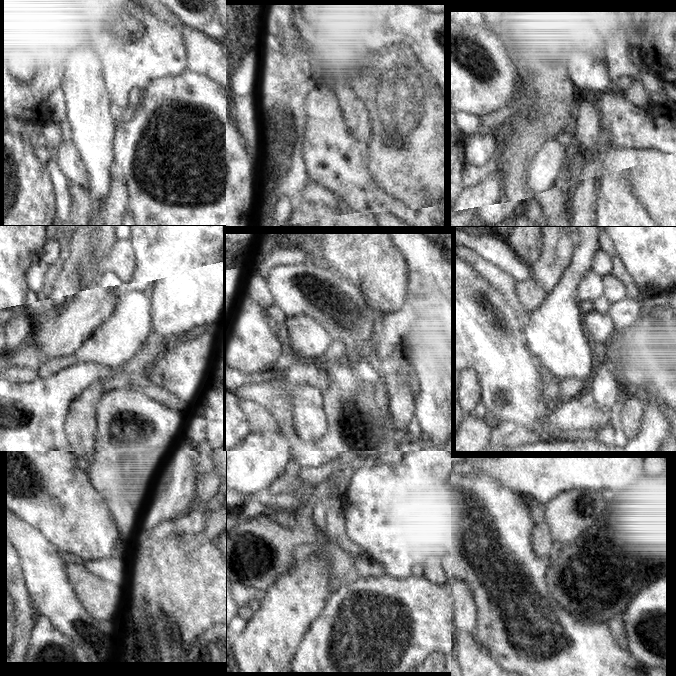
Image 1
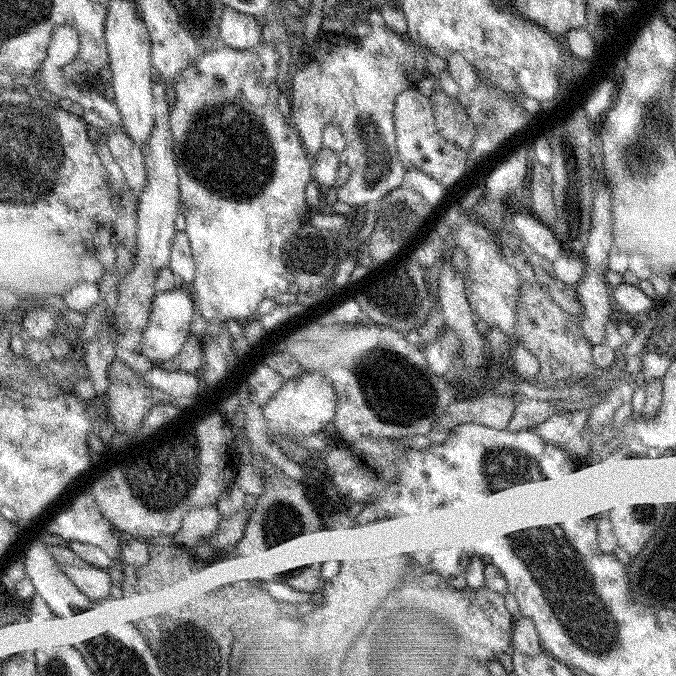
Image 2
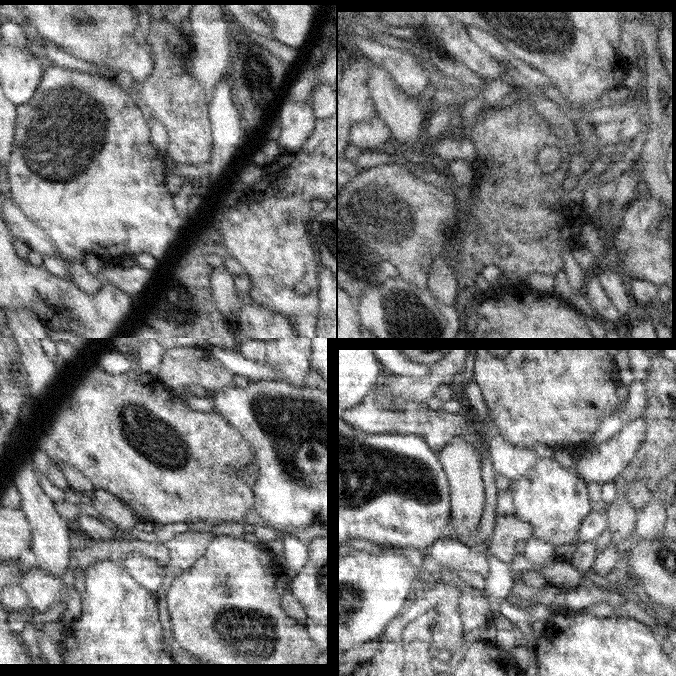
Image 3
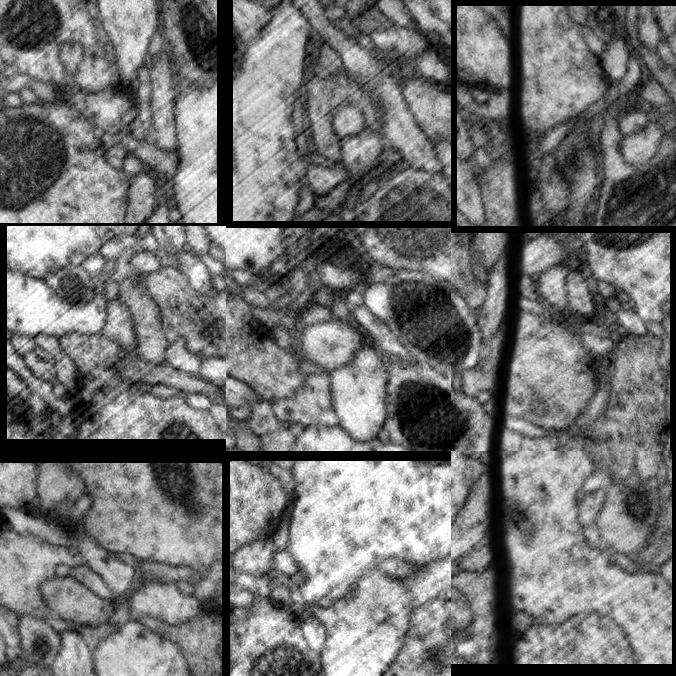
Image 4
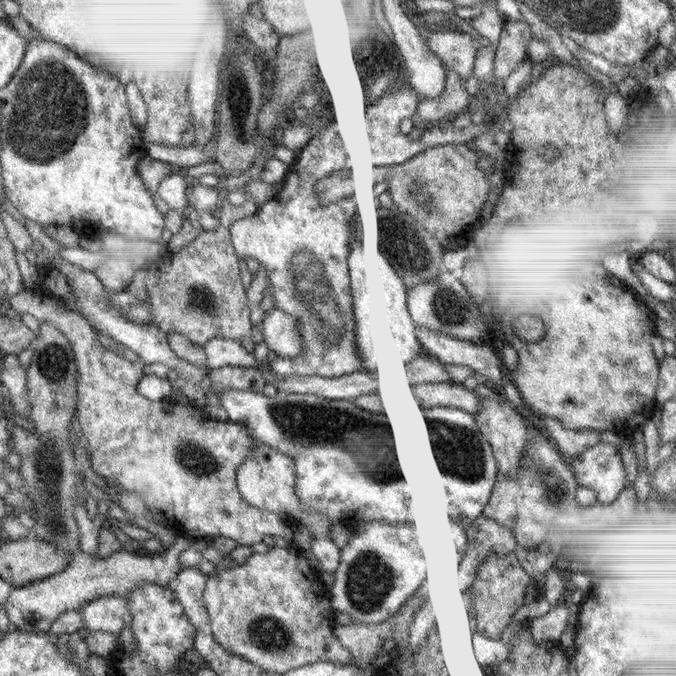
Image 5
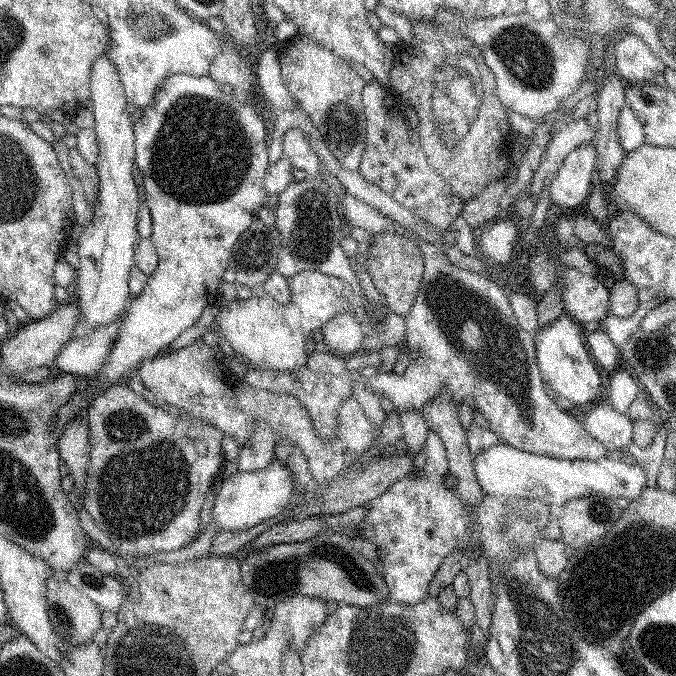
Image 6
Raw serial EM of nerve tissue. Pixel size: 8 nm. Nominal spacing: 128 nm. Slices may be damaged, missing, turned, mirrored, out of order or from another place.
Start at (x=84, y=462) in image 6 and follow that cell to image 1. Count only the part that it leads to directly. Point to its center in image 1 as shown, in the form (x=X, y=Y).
(x=81, y=424)

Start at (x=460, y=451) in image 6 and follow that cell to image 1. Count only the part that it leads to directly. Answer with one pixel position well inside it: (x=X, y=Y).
(x=434, y=409)

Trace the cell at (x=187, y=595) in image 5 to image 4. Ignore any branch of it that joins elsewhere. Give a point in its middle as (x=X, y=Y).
(x=160, y=599)

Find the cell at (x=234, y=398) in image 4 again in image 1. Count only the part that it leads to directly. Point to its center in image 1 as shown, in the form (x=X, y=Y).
(x=0, y=442)

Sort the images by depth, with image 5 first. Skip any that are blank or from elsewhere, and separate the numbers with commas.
5, 3, 4, 2, 1, 6

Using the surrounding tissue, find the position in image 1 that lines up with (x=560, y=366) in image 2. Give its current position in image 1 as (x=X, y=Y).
(x=534, y=395)

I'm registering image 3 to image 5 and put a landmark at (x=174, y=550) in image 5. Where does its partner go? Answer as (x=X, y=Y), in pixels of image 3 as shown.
(x=135, y=533)

